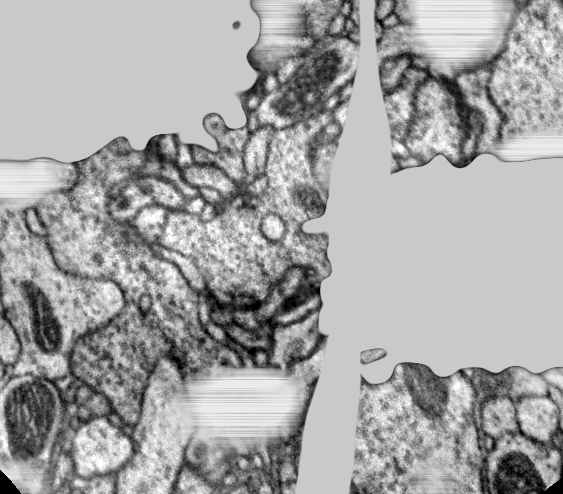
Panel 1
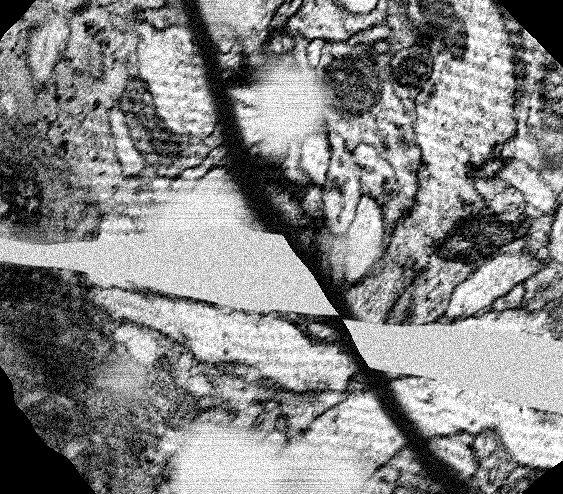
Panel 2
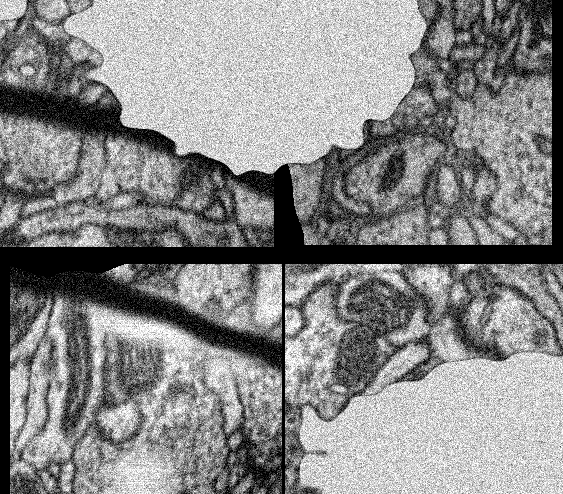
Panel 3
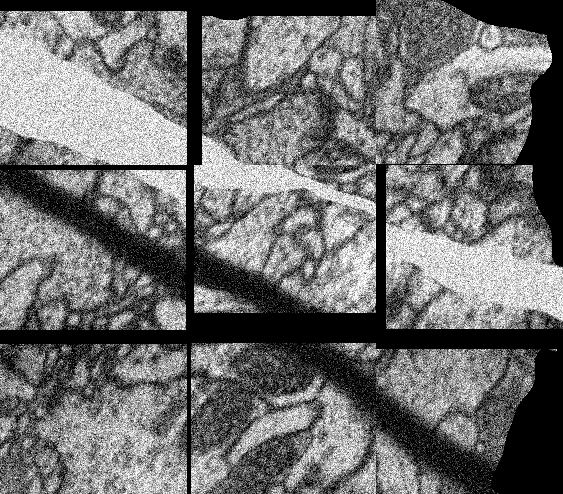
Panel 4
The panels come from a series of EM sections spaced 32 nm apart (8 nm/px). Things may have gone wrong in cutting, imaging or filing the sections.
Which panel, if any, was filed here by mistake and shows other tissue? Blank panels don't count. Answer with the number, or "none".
2

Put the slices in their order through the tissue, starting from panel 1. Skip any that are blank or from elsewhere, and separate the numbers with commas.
1, 4, 3

